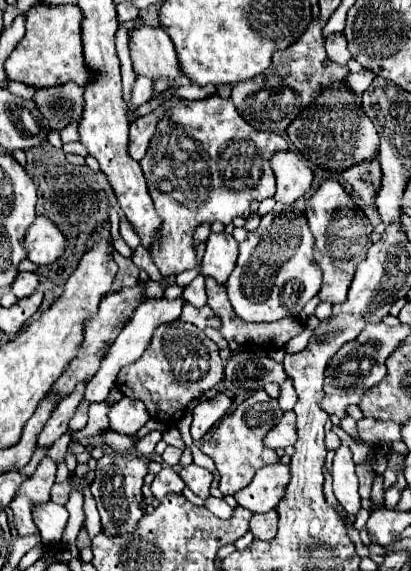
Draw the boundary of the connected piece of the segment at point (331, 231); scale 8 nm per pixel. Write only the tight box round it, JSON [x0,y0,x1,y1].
[306,181,372,305]

